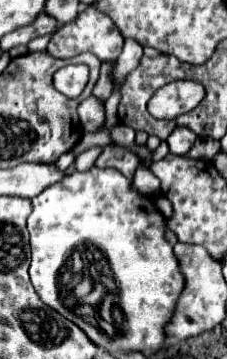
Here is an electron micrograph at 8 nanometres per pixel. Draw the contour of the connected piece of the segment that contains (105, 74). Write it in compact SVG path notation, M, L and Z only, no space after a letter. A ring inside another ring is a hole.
M110 61L101 64L100 76L92 92L94 96L102 99L104 102L110 97L113 89L113 83L109 77L112 66L113 62Z

